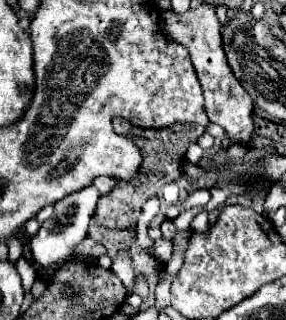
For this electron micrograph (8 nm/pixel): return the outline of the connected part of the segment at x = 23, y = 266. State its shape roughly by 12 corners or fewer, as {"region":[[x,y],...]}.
{"region":[[25,256],[17,260],[17,270],[23,278],[23,288],[31,288],[37,276]]}

